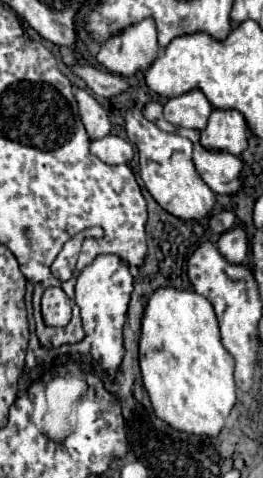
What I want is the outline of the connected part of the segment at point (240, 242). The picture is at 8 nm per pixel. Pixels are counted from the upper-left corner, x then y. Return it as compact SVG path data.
M241 227L225 231L217 241L219 253L233 265L241 265L247 257L247 235Z

